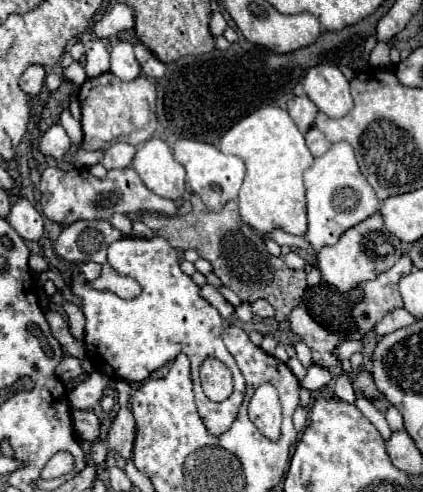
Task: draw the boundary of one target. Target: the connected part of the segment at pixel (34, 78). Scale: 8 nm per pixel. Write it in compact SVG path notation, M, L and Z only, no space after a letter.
M40 64L28 66L28 68L24 70L22 78L20 78L20 88L22 88L26 94L38 96L40 90L42 90L44 78L46 78L46 70L44 70L44 66L40 66Z

